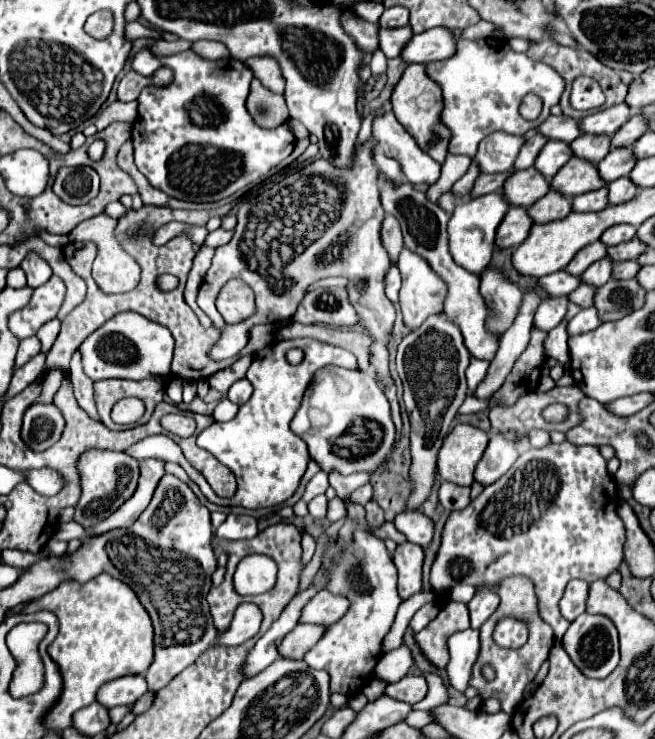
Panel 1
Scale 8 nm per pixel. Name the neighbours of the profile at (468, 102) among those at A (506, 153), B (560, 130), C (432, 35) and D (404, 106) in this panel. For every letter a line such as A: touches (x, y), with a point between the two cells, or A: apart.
A: touches (491, 134)
B: touches (543, 121)
C: touches (448, 57)
D: touches (443, 105)

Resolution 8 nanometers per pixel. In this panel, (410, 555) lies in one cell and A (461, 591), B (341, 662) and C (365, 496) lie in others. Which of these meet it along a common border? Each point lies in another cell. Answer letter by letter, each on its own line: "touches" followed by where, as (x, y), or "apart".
A: apart
B: touches (396, 577)
C: apart

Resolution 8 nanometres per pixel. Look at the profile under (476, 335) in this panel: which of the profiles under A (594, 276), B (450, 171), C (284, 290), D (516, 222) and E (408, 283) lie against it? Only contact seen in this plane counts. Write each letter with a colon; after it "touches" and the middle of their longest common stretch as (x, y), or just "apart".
A: apart
B: touches (428, 199)
C: touches (380, 199)
D: apart
E: touches (432, 270)

